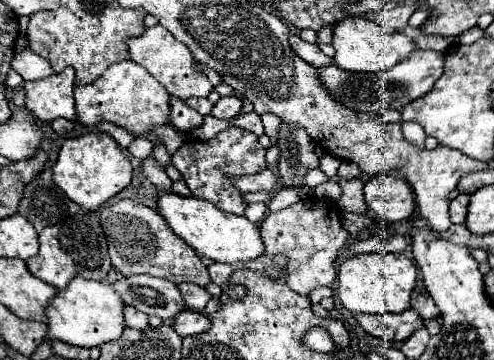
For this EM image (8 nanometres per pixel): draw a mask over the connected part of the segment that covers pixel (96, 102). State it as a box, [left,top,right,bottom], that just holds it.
[75,59,169,135]

